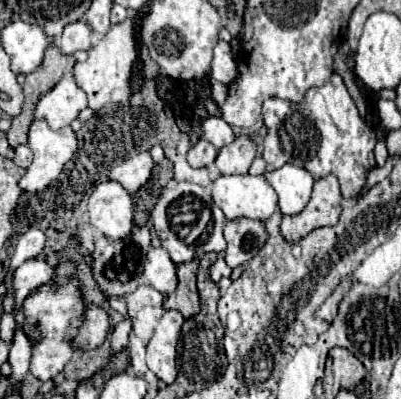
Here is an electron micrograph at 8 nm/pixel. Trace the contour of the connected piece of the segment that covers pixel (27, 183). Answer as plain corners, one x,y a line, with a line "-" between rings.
33,120
29,128
29,148
33,150
33,162
19,186
25,192
37,192
57,180
63,166
75,156
77,136
71,126
49,130
45,120

